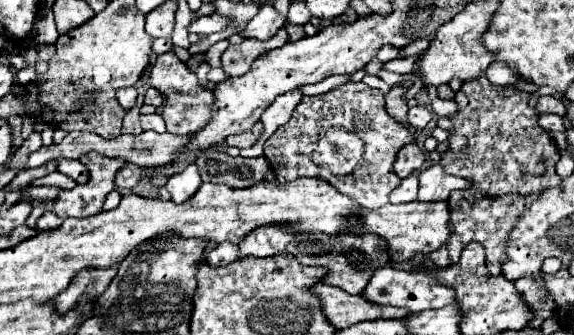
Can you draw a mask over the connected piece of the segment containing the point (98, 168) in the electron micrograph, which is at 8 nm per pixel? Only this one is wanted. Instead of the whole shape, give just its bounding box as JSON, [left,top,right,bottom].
[52,153,124,217]

